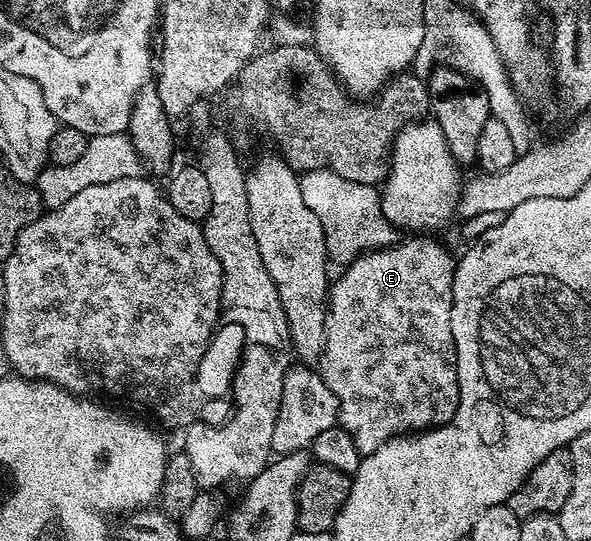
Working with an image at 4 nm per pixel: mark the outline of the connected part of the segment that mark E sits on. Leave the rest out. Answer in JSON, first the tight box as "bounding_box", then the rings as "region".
{"bounding_box":[319,236,459,455],"region":[[[430,236],[409,238],[388,249],[361,254],[340,270],[341,278],[329,287],[319,372],[337,400],[340,428],[351,435],[363,455],[374,453],[392,437],[447,424],[459,403],[457,352],[451,335],[455,257]]]}

